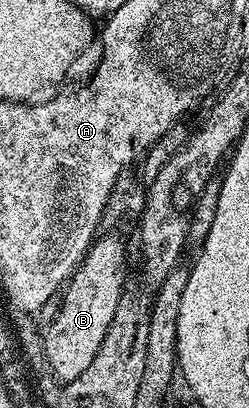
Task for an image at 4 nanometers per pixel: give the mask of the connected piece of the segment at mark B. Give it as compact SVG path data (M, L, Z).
M109 231L104 235L94 240L74 271L59 303L61 317L57 318L51 336L43 344L44 364L52 369L61 383L77 379L83 371L87 371L87 367L91 367L99 347L103 347L107 327L111 327L111 321L115 319L115 307L119 307L121 290L127 285L125 245L116 237L116 232Z

